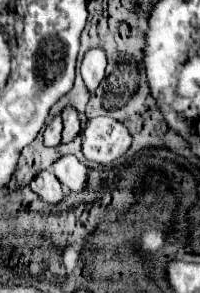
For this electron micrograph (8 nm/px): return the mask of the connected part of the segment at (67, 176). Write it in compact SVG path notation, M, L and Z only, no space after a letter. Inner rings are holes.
M65 154L53 162L53 174L65 186L65 190L81 192L87 178L87 168L77 160L77 156Z

